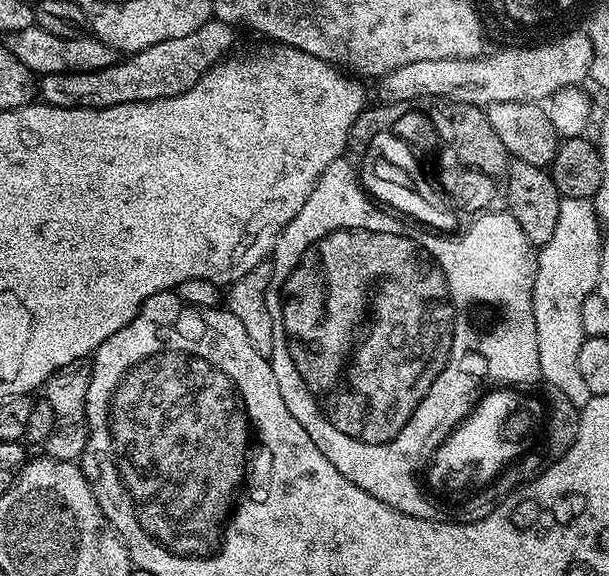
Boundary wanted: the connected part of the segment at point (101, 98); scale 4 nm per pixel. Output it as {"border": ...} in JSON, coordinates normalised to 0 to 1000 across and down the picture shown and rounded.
{"border":[[[345,33],[319,59],[259,73],[232,90],[153,125],[103,125],[66,132],[62,167],[71,179],[103,188],[179,188],[207,177],[243,177],[274,167],[291,167],[312,156],[353,111],[360,111],[383,89],[388,63],[383,43]]]}

